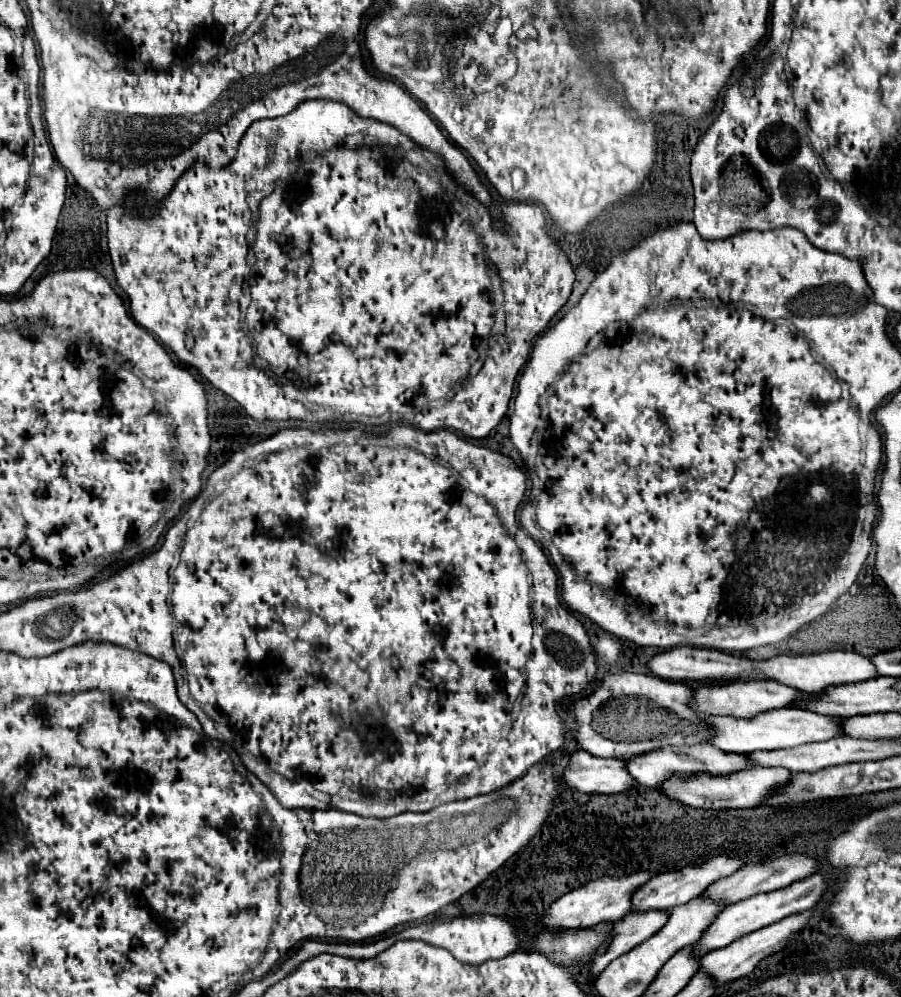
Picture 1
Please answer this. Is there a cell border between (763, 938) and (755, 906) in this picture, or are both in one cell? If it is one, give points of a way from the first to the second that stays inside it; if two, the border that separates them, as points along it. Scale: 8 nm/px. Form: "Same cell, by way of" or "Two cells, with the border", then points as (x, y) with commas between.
Two cells, with the border (725, 947), (741, 939), (744, 935), (749, 935), (754, 931), (758, 931), (758, 929), (762, 929), (762, 927), (773, 925), (790, 915), (798, 913)

